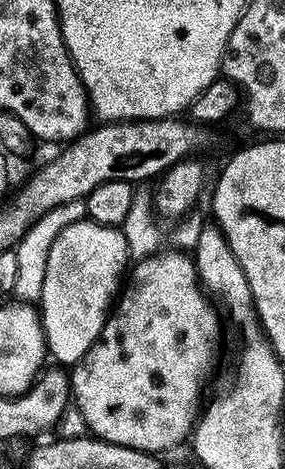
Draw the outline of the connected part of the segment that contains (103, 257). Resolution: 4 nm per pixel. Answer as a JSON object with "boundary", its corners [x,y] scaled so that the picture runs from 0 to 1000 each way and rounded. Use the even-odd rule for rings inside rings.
{"boundary":[[[312,463],[267,478],[239,480],[186,514],[179,537],[168,539],[165,580],[154,588],[140,678],[147,706],[161,714],[161,744],[193,776],[277,774],[316,751],[316,742],[330,738],[347,710],[358,708],[358,697],[393,661],[393,648],[418,627],[421,606],[449,578],[442,552],[456,550],[456,527],[442,520],[442,507],[432,505],[425,490],[382,475],[333,475]]]}

